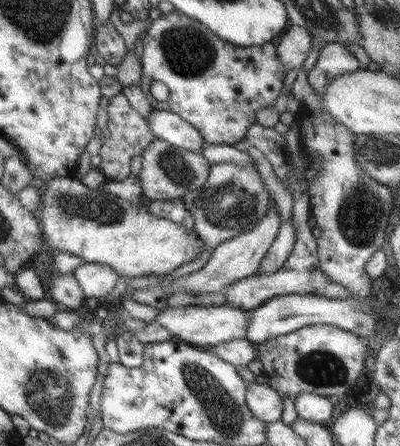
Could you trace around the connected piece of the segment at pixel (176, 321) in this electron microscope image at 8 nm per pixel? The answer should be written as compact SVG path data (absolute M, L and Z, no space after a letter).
M227 304L220 306L185 305L183 307L167 307L155 318L163 328L167 328L174 338L183 340L201 348L210 348L223 342L245 339L246 327L249 327L250 311L244 311Z

